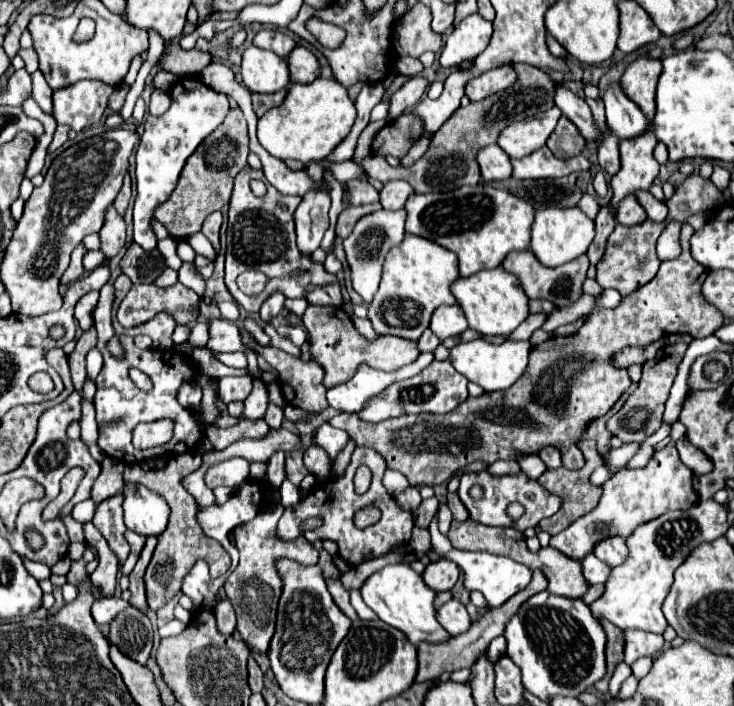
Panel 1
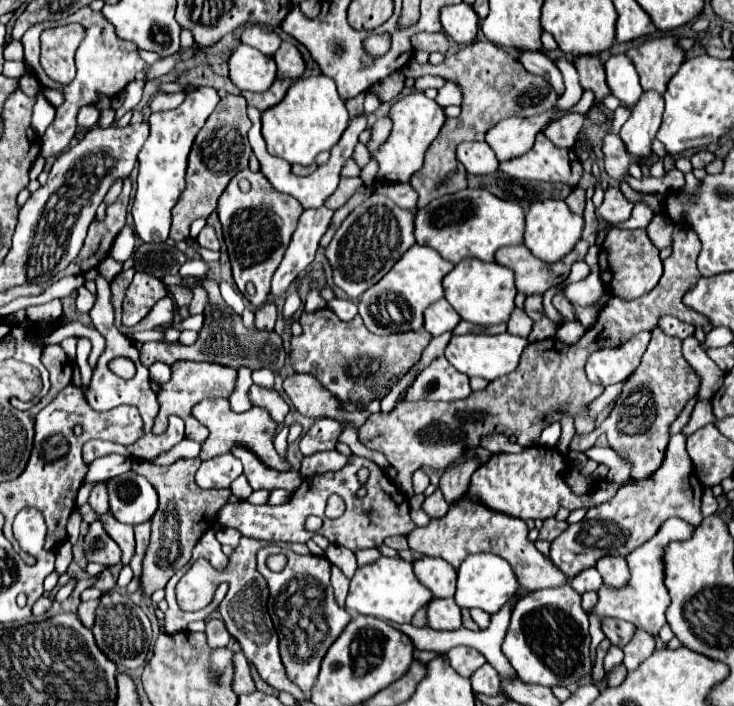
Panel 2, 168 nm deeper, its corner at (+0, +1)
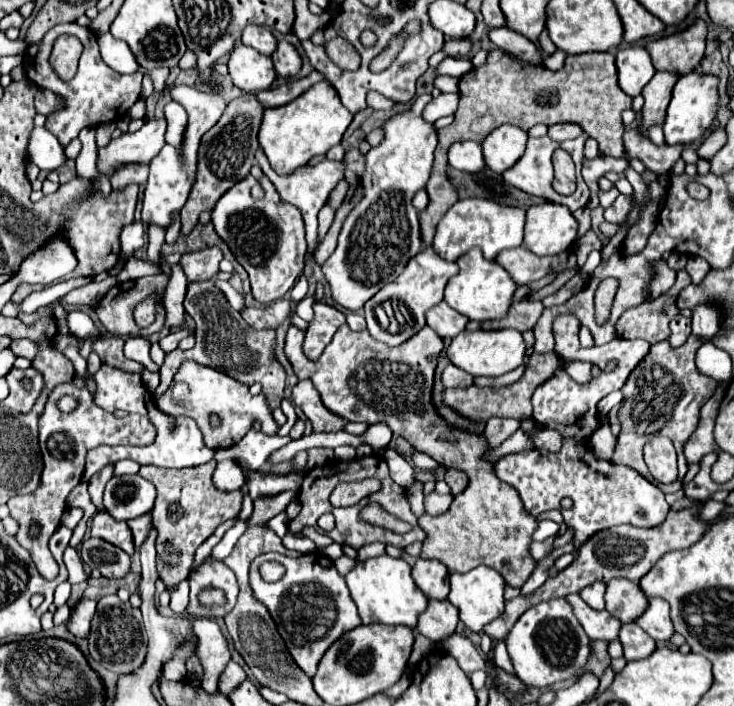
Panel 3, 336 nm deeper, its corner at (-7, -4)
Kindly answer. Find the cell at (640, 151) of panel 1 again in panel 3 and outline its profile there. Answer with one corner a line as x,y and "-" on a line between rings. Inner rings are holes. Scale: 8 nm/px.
656,72
652,76
652,80
644,86
642,96
644,96
644,108
642,108
642,126
640,130
646,132
648,126
652,124
662,124
664,116
666,116
666,108
668,102
672,98
672,88
678,82
678,74
676,72

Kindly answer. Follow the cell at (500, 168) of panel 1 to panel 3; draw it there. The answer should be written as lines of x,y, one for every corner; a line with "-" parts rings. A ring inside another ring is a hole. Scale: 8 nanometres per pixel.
454,142
448,150
448,164
462,172
480,172
486,164
482,160
482,148
478,142

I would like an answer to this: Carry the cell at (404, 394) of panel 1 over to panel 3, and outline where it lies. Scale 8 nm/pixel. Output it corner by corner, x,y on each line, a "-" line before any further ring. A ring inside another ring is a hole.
448,364
442,374
442,382
446,388
466,388
474,382
474,376
466,374
464,370
458,370
454,364

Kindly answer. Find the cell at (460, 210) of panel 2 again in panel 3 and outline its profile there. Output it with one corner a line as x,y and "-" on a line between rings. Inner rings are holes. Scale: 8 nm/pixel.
466,198
458,200
440,220
434,236
434,252
448,260
456,262
464,252
468,252
472,246
478,246
486,260
494,260
500,250
516,248
522,244
524,234
524,210
514,206
504,206
494,200
482,200
482,198

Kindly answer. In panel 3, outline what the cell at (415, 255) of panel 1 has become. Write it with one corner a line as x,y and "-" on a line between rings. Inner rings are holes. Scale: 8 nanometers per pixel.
424,248
414,258
410,258
404,272
394,282
388,282
382,290
378,290
364,306
364,316
372,338
388,346
398,346
420,332
426,324
426,312
442,302
444,286
454,274
458,274
458,264
438,258
432,248

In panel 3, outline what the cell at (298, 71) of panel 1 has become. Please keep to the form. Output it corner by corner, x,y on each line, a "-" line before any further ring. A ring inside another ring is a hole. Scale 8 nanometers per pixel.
286,40
278,42
278,48
272,54
272,62
274,62
278,76
282,76
282,78
292,78
302,68
302,58
300,58
298,50

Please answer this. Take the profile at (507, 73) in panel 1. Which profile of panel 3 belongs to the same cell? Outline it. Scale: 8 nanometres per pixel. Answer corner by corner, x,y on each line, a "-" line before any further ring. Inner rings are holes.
440,94
436,98
432,98
432,102
426,106
426,110
422,112
422,118
426,118
426,122
436,122
442,116
450,116
458,110
458,94

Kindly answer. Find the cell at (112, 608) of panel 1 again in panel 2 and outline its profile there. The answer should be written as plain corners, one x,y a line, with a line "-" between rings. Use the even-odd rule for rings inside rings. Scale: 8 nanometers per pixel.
93,599
93,601
85,601
79,605
79,619
83,621
83,625
91,627
95,625
95,609
99,607
99,599

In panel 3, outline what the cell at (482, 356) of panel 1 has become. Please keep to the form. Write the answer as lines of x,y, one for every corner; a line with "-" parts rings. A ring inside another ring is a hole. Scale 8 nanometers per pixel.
506,328
506,330
474,330
474,332
460,332
452,338
452,344
448,346
446,354
450,362
474,376
502,376
514,368
518,368
524,360
526,344
518,330

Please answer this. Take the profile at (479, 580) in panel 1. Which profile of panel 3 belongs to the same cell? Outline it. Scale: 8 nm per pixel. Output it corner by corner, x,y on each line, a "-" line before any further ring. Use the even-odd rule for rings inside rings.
478,566
466,574
450,574
448,600
458,608
460,622
464,622
468,630
480,632
488,622
504,612
504,578
488,566

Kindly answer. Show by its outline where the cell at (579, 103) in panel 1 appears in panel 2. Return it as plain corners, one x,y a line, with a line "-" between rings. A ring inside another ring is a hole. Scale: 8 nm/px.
523,51
519,61
523,63
523,67
529,73
535,73
535,75
541,75
543,79
547,79
551,83
551,87
557,91
557,95
563,95
565,85
563,85
563,77
561,77
561,71
557,69
555,61
551,61
547,55
543,55
539,51

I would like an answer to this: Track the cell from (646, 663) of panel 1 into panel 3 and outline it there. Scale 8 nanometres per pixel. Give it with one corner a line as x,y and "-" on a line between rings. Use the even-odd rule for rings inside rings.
634,622
622,624
622,630
618,632
618,640
622,642
626,660
642,660
656,650
656,642

